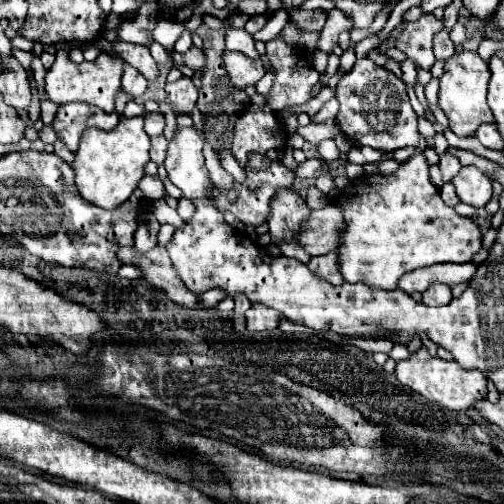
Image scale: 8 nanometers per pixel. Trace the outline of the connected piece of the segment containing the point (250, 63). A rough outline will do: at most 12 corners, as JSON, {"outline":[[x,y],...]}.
{"outline":[[224,52],[235,88],[253,86],[265,74],[261,60]]}

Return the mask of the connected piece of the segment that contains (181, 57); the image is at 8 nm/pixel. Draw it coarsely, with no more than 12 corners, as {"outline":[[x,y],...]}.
{"outline":[[197,46],[183,54],[171,54],[177,64],[203,70],[205,54]]}

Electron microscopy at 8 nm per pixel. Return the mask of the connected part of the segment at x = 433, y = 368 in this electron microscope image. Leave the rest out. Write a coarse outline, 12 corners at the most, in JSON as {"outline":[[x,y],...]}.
{"outline":[[421,346],[397,380],[449,410],[487,396],[487,378]]}

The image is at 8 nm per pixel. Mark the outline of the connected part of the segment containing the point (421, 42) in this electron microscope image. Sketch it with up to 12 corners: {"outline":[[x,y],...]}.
{"outline":[[433,14],[407,22],[397,48],[429,70],[433,36],[443,28]]}

